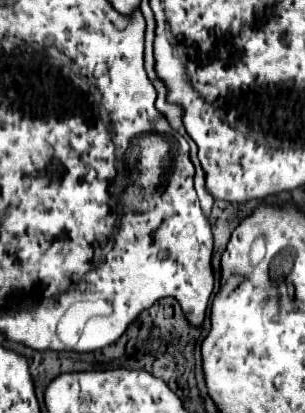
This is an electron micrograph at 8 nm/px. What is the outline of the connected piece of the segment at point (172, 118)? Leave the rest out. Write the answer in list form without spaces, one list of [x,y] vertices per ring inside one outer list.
[[[159,82],[159,112],[163,112],[163,116],[167,118],[167,122],[173,126],[173,128],[177,128],[181,134],[183,134],[183,122],[181,122],[181,112],[179,112],[179,108],[177,106],[171,106],[171,104],[167,104],[167,100],[165,100],[165,94],[167,94],[167,90],[165,90],[165,86]]]

